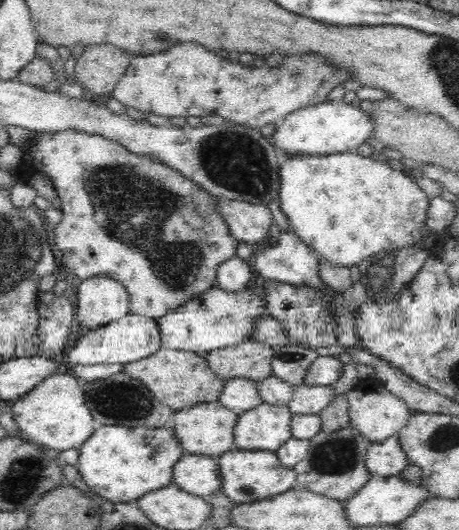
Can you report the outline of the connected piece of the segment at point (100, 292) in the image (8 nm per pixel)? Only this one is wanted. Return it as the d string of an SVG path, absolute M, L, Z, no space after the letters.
M117 276L91 278L83 281L78 289L76 319L85 333L99 330L129 314L128 292Z

